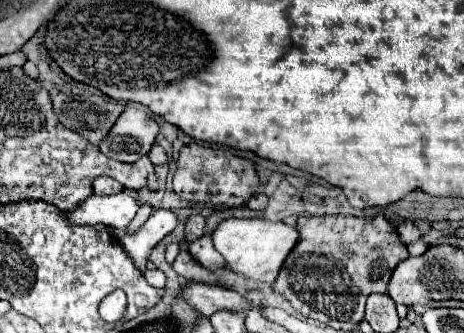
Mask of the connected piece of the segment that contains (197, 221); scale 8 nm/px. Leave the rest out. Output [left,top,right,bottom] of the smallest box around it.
[184,215,206,243]

